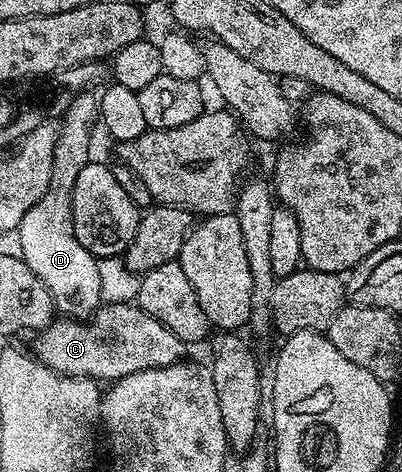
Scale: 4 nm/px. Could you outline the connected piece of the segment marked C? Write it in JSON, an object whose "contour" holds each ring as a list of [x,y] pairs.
{"contour":[[[135,302],[106,303],[88,320],[55,318],[38,336],[37,360],[59,375],[89,377],[96,382],[112,382],[148,368],[165,368],[178,363],[187,352],[182,340]]]}

